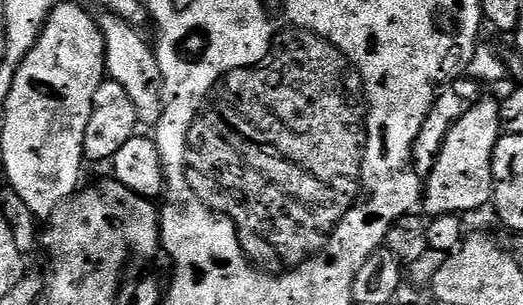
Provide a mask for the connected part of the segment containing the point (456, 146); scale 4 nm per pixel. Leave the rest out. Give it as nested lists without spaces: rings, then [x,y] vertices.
[[[481,99],[457,119],[439,153],[439,162],[431,168],[425,181],[421,209],[428,218],[454,213],[468,215],[492,200],[495,180],[491,174],[491,160],[500,136],[498,100]]]

